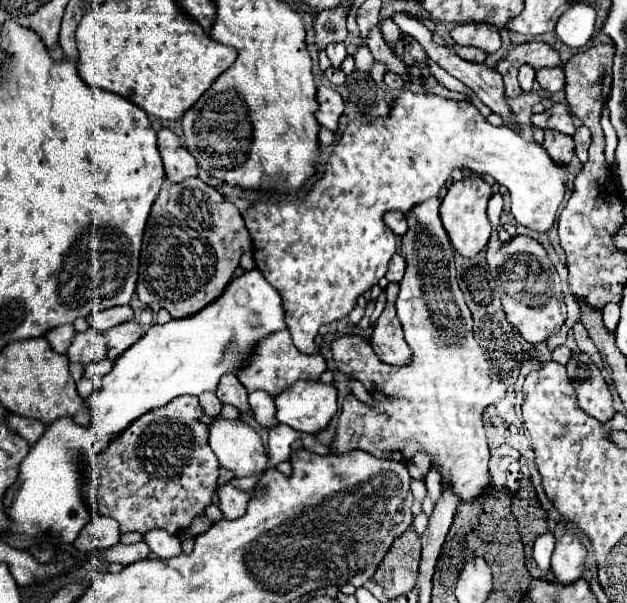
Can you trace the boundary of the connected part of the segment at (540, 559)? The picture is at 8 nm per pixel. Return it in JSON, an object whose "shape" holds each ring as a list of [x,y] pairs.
{"shape":[[[547,531],[536,539],[533,546],[533,558],[541,571],[549,571],[549,559],[555,549],[555,537]]]}

